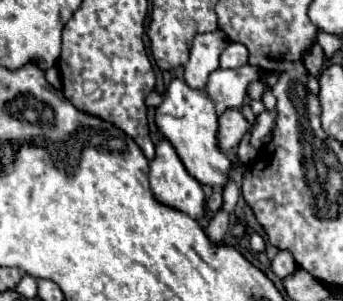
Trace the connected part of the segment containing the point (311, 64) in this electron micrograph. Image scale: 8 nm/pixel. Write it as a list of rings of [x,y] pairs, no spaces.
[[[314,43],[312,51],[310,51],[310,53],[308,53],[308,57],[306,57],[306,69],[308,69],[316,79],[320,77],[322,63],[324,63],[324,51],[322,51],[322,47],[320,47],[320,45],[316,45],[316,43]]]

